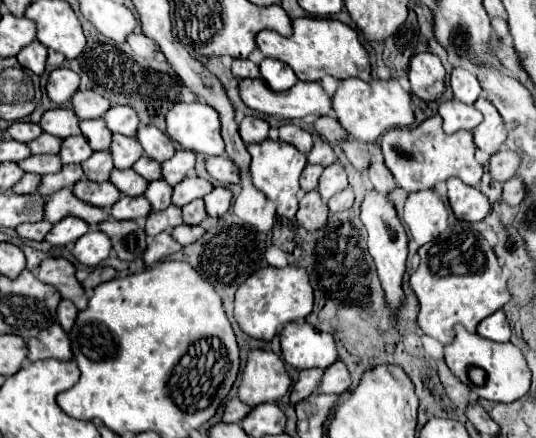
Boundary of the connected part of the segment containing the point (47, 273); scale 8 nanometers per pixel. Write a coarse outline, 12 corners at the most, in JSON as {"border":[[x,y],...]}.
{"border":[[46,258],[36,276],[78,310],[88,306],[84,288],[66,258]]}

